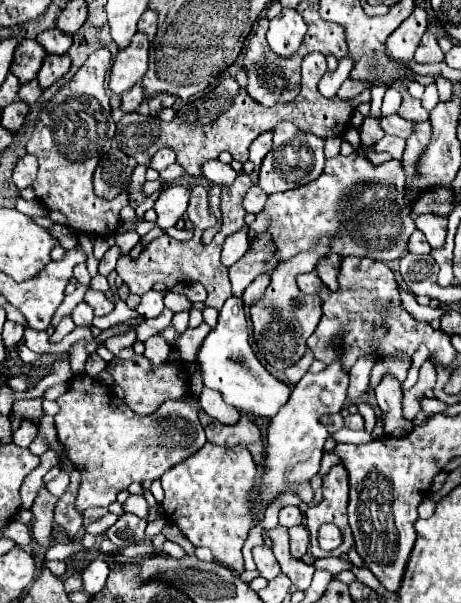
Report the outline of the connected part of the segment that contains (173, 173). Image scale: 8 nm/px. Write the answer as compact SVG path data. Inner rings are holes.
M172 164L160 172L160 180L164 180L164 182L172 182L172 180L182 178L182 176L184 176L184 168L180 164Z

